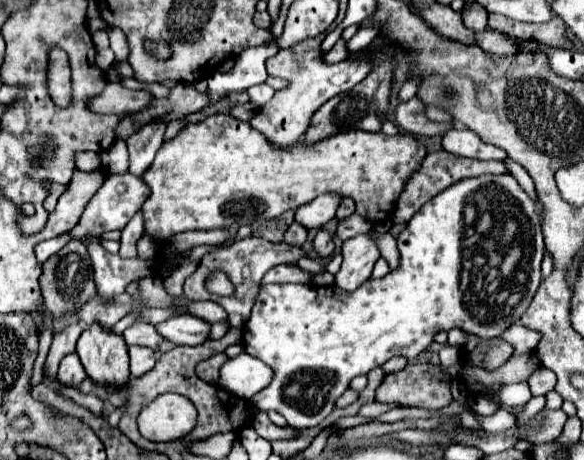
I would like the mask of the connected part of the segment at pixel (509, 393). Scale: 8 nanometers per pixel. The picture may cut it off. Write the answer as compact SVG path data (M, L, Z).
M527 380L517 382L517 384L507 384L501 390L501 404L505 404L511 410L517 410L521 406L525 406L531 400L531 392L529 392L529 384Z

